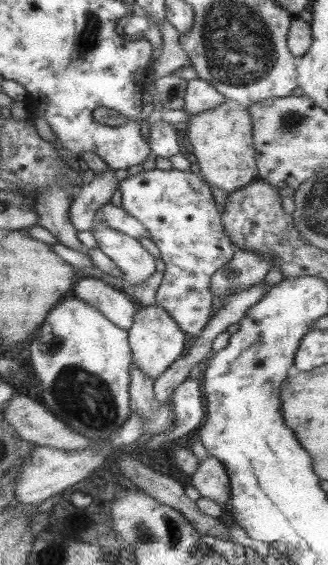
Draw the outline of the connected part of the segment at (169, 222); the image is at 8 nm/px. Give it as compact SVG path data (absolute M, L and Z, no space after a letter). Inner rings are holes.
M175 169L142 170L133 175L127 175L119 181L118 189L121 195L121 209L133 219L142 223L144 229L150 233L150 240L160 252L160 259L165 265L160 285L155 293L154 303L162 307L180 328L182 333L196 337L208 323L210 307L212 305L212 292L208 290L210 275L215 269L223 267L233 256L234 244L222 230L221 214L216 211L215 199L210 188L202 182L202 178L189 170L178 171Z

